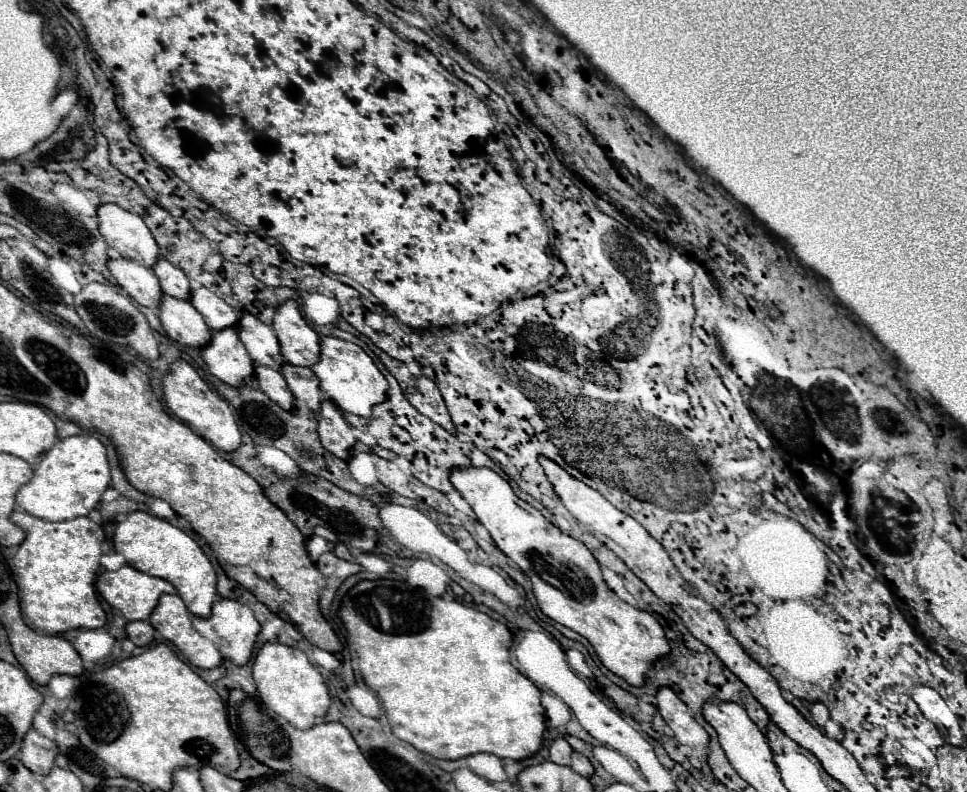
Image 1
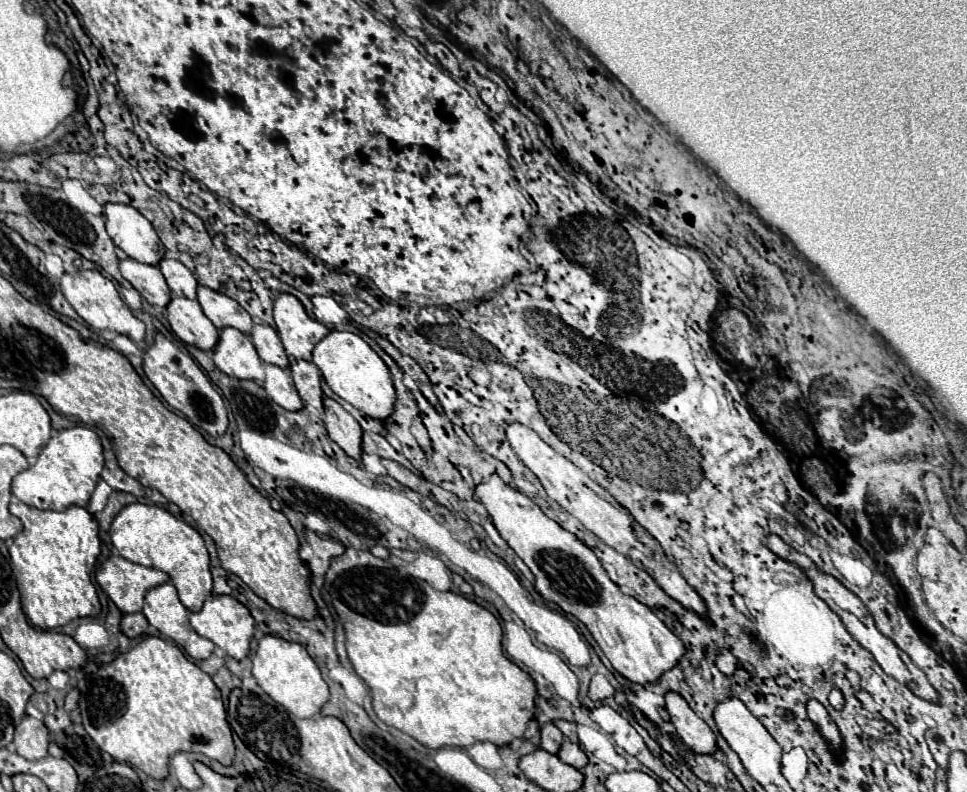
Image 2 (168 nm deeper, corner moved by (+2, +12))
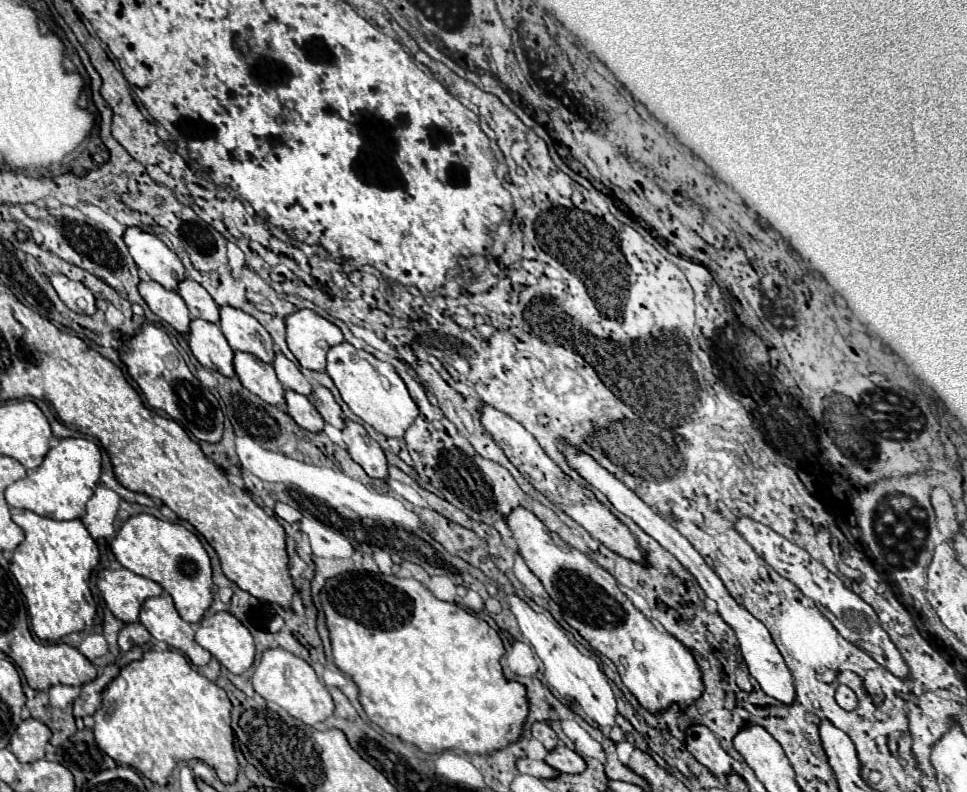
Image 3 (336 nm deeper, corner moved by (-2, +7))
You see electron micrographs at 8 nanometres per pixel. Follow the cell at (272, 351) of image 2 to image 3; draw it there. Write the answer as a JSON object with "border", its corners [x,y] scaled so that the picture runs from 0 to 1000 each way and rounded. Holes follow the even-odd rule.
{"border":[[[290,442],[285,444],[285,452],[283,452],[281,462],[283,462],[285,475],[292,482],[292,487],[298,487],[300,492],[306,492],[306,495],[310,495],[314,500],[323,497],[321,482],[314,477],[314,472],[308,467],[308,462],[304,457],[300,457]]]}

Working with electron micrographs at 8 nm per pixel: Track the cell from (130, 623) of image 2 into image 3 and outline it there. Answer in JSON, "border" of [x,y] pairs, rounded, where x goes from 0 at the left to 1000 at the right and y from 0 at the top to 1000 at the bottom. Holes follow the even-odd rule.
{"border":[[[141,785],[141,788],[130,788],[124,801],[122,801],[122,816],[126,823],[132,823],[141,816],[149,816],[155,808],[155,798],[149,793],[149,788]]]}

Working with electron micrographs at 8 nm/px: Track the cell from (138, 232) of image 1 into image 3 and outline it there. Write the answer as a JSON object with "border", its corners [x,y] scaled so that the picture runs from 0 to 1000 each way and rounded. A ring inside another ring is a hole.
{"border":[[[132,285],[128,293],[128,308],[145,341],[149,341],[170,364],[182,366],[182,356],[190,351],[188,331],[161,295],[143,285]]]}

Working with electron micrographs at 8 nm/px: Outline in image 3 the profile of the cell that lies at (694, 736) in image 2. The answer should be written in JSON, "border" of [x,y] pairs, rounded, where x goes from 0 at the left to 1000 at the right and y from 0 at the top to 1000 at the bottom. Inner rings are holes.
{"border":[[[716,914],[709,922],[709,944],[711,949],[728,965],[736,977],[755,977],[757,957],[747,947],[743,932],[726,914]]]}

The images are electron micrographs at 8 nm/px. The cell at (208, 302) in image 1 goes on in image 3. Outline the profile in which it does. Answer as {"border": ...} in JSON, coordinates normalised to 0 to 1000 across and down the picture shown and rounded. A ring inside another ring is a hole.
{"border":[[[228,386],[228,417],[240,442],[256,444],[273,457],[281,457],[281,427],[263,399],[240,386]]]}

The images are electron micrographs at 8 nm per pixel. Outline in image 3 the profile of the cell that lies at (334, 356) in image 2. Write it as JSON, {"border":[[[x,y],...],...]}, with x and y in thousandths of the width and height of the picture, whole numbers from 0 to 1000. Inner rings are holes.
{"border":[[[360,432],[343,437],[339,442],[337,470],[345,480],[354,505],[362,513],[362,518],[397,551],[416,553],[418,543],[432,525],[432,515],[430,515],[428,505],[424,503],[420,485],[407,467],[407,462],[391,455],[389,449],[385,449],[378,442],[370,442]]]}

